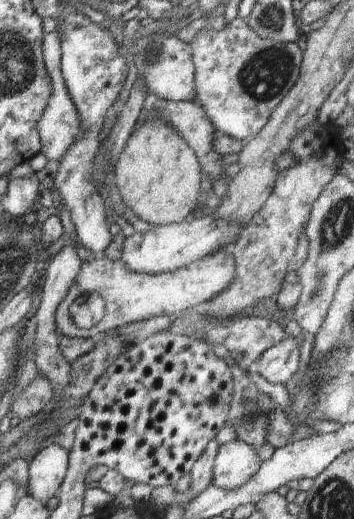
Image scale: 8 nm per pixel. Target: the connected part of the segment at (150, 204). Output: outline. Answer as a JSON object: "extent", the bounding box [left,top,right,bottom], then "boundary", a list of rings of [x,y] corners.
{"extent":[114,110,201,225],"boundary":[[[150,110],[141,126],[135,128],[121,150],[114,170],[122,200],[132,212],[151,225],[181,223],[192,213],[201,191],[201,168],[196,153],[154,110]]]}

